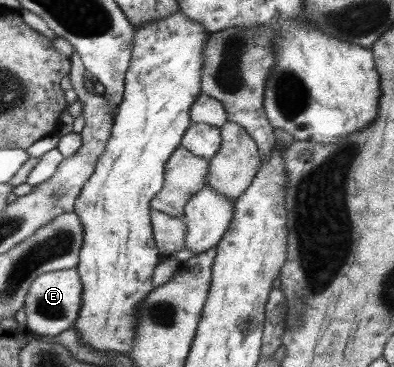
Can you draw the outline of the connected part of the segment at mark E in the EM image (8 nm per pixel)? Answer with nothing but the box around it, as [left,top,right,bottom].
[24,269,81,337]

